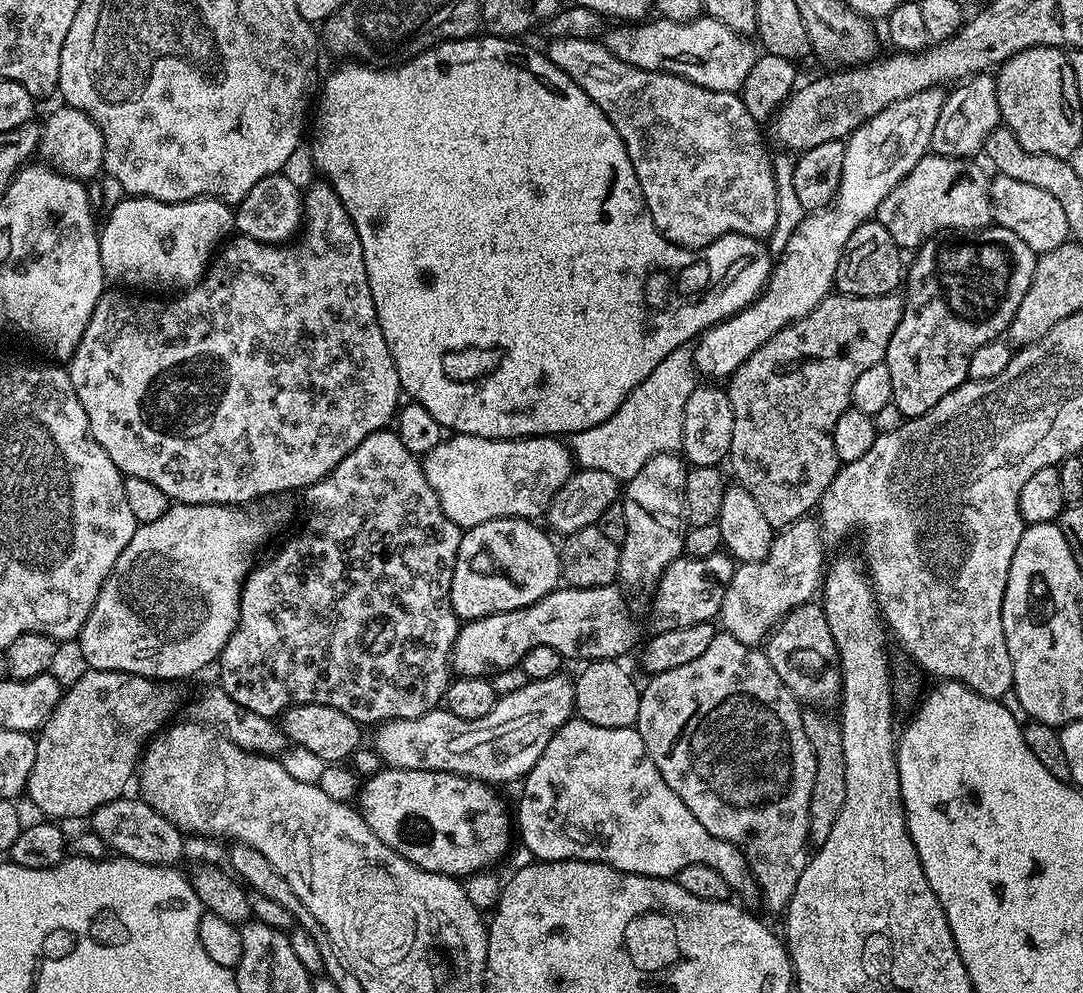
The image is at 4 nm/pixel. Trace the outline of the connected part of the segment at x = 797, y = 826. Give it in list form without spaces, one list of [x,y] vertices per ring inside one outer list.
[[[717,631],[714,642],[699,658],[691,662],[685,662],[675,670],[655,673],[647,685],[643,685],[640,701],[638,702],[638,718],[635,722],[635,730],[642,738],[648,757],[658,766],[666,786],[686,802],[686,810],[714,834],[714,838],[722,838],[730,842],[744,855],[748,864],[748,870],[752,874],[755,887],[760,888],[760,896],[764,904],[772,912],[783,913],[788,907],[790,898],[794,894],[794,886],[798,886],[798,878],[802,878],[802,870],[806,870],[810,859],[810,841],[808,838],[808,823],[810,822],[810,794],[814,790],[814,774],[816,773],[816,759],[814,750],[810,746],[810,738],[806,738],[806,730],[802,730],[802,704],[796,696],[778,678],[777,671],[768,661],[767,654],[756,646],[749,646],[738,642],[730,633]]]

